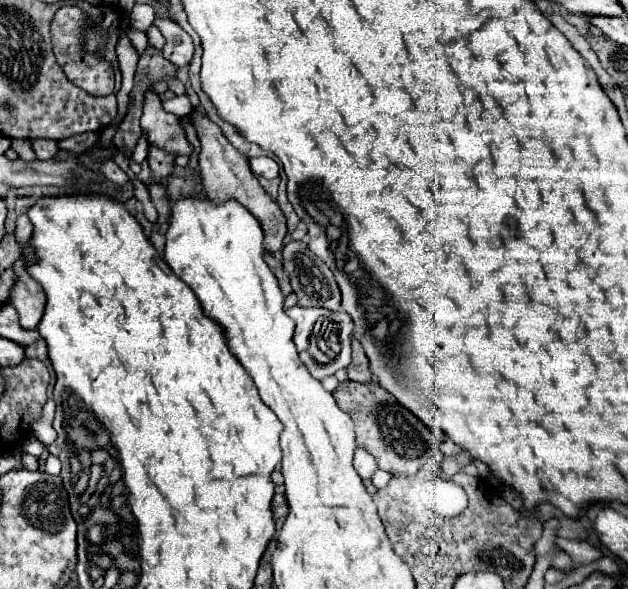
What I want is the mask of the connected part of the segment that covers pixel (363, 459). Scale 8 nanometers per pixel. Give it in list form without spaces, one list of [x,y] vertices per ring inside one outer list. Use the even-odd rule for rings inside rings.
[[[355,449],[355,461],[353,461],[353,465],[355,465],[355,469],[357,469],[357,473],[361,475],[361,479],[363,481],[369,481],[369,483],[365,483],[367,485],[367,489],[371,491],[371,495],[375,493],[375,489],[373,489],[373,485],[371,485],[371,477],[373,477],[373,473],[375,473],[375,469],[377,469],[377,461],[371,457],[371,453],[367,453],[365,449]]]

